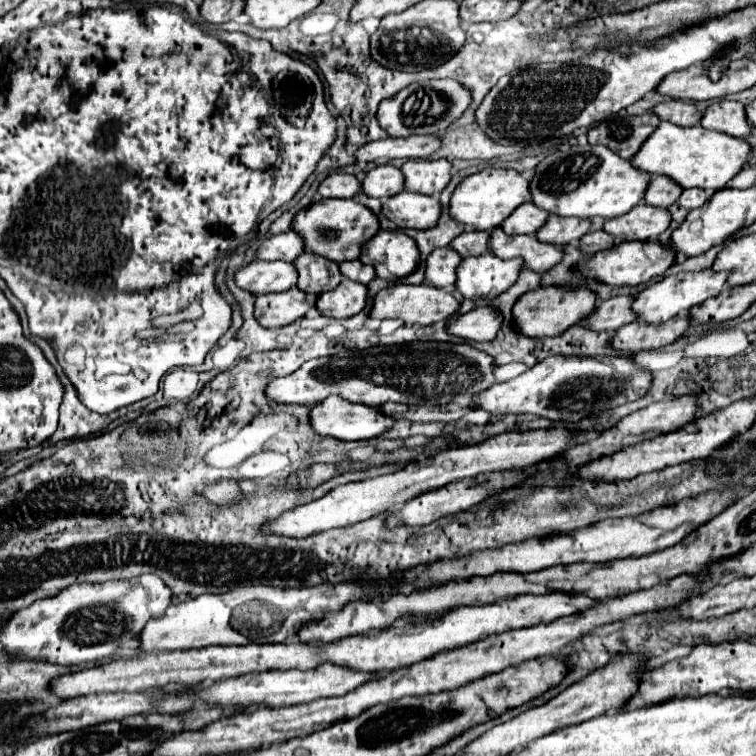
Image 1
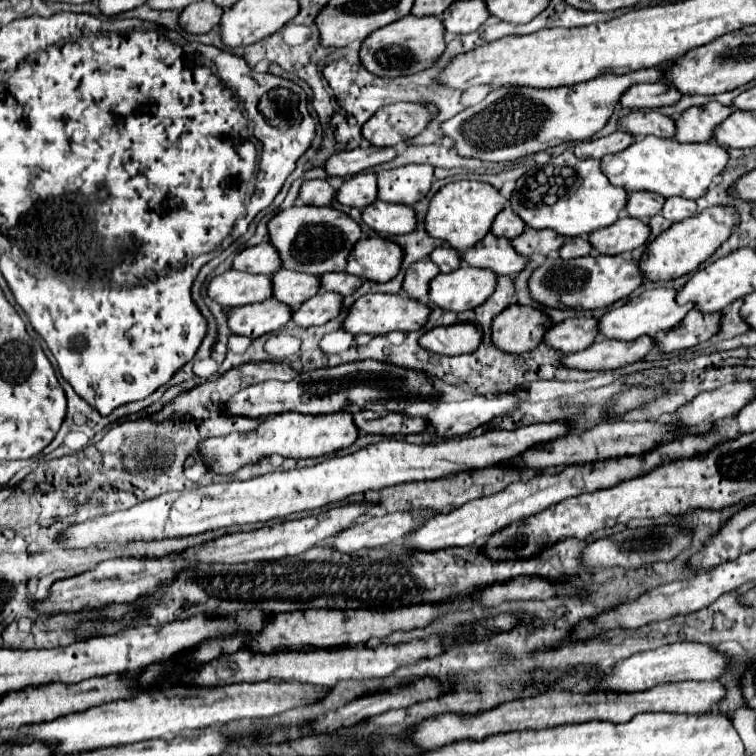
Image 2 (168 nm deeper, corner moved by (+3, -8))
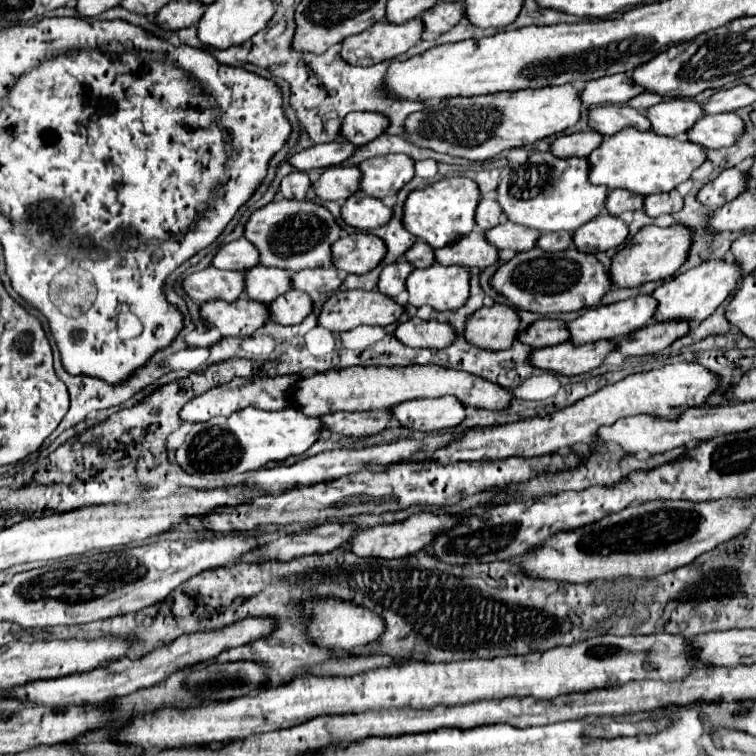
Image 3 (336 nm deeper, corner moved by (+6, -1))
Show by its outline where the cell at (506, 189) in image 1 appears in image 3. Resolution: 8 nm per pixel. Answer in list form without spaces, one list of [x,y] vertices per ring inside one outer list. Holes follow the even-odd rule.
[[[442,178],[422,190],[414,190],[404,204],[404,228],[416,238],[426,240],[432,248],[442,248],[472,232],[476,226],[476,208],[480,202],[480,188],[470,178]]]

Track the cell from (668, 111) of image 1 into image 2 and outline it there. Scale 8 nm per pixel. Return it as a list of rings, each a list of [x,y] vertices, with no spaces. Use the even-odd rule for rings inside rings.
[[[633,111],[625,117],[619,119],[621,129],[631,133],[633,137],[645,137],[645,135],[655,135],[655,137],[673,137],[675,135],[675,123],[673,119],[665,117],[659,111]]]

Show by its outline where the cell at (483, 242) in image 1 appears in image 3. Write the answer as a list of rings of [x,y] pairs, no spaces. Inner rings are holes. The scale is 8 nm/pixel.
[[[418,240],[412,250],[408,250],[408,254],[404,254],[416,268],[430,268],[432,264],[436,264],[436,258],[434,258],[434,248],[428,246],[428,242],[424,240]]]

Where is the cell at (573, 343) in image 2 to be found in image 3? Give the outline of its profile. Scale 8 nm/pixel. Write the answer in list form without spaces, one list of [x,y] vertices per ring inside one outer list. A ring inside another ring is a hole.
[[[540,318],[526,330],[518,334],[518,340],[526,342],[528,346],[534,348],[546,348],[546,346],[556,346],[562,342],[570,340],[568,324],[564,320],[552,320],[552,318]]]

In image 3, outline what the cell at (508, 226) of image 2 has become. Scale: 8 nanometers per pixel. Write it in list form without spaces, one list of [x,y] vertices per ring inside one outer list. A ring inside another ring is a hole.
[[[482,198],[480,206],[476,210],[476,218],[478,218],[478,228],[480,230],[490,230],[490,228],[494,228],[494,226],[500,224],[502,208],[500,208],[500,204],[496,200]]]

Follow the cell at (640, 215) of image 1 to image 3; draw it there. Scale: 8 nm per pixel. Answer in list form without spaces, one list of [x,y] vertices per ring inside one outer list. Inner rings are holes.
[[[600,214],[576,230],[574,244],[580,252],[606,252],[620,246],[628,238],[628,232],[628,224],[622,218]]]

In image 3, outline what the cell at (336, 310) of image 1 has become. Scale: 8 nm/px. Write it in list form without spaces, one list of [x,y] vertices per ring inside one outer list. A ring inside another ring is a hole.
[[[290,290],[270,304],[270,320],[290,326],[300,324],[312,312],[312,298],[302,290]]]

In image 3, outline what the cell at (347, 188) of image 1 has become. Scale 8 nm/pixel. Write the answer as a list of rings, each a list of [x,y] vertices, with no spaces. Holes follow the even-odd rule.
[[[294,172],[282,178],[280,192],[284,198],[296,198],[296,200],[306,200],[308,190],[312,188],[312,180],[306,172]]]

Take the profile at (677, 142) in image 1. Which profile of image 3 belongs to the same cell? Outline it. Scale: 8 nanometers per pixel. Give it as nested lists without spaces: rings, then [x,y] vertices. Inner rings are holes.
[[[624,128],[618,134],[606,138],[590,156],[588,156],[588,164],[592,164],[592,172],[590,172],[590,182],[592,184],[602,184],[608,186],[610,190],[614,188],[626,188],[638,194],[656,194],[656,192],[670,192],[674,190],[678,184],[690,180],[692,172],[702,166],[706,162],[706,148],[698,146],[696,142],[690,140],[678,140],[678,138],[670,138],[670,136],[660,136],[654,130],[648,132],[640,132],[640,130],[632,130],[632,128]]]

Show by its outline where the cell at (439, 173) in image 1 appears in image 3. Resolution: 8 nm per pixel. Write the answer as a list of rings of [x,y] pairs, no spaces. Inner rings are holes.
[[[386,154],[364,160],[360,170],[364,174],[360,190],[372,198],[396,196],[414,178],[414,158],[408,154]]]

